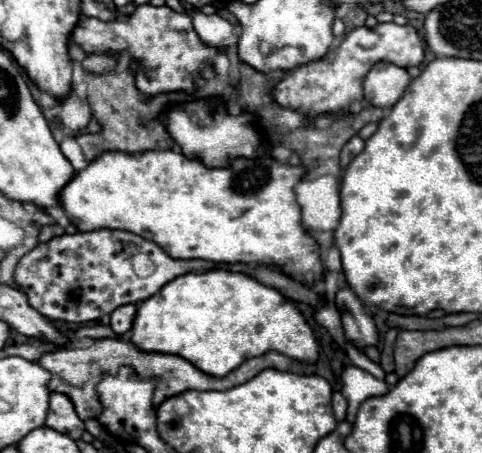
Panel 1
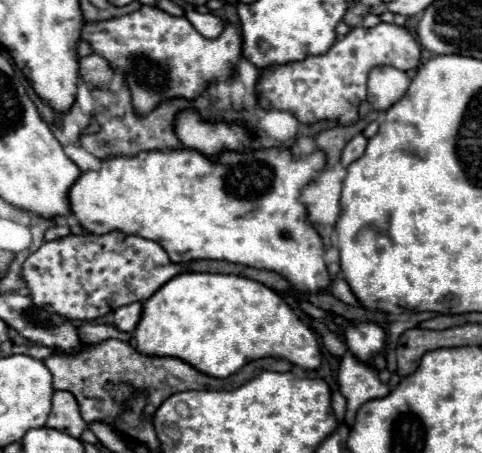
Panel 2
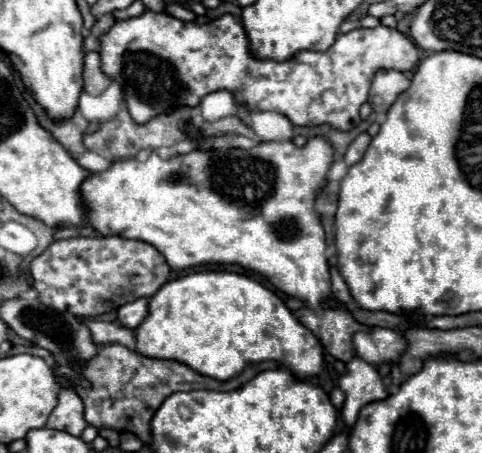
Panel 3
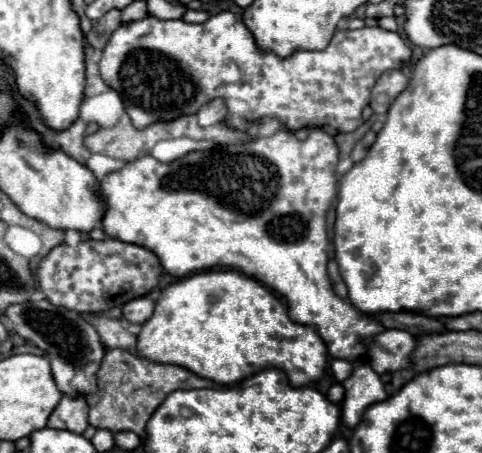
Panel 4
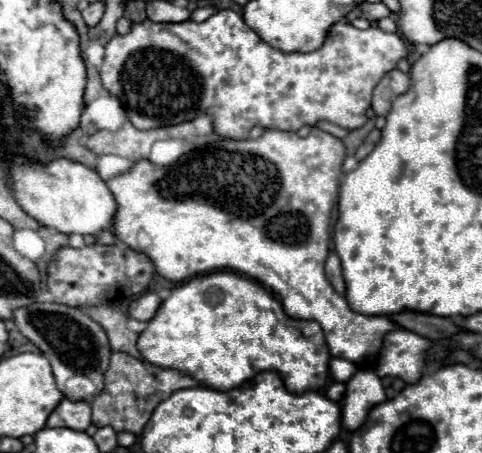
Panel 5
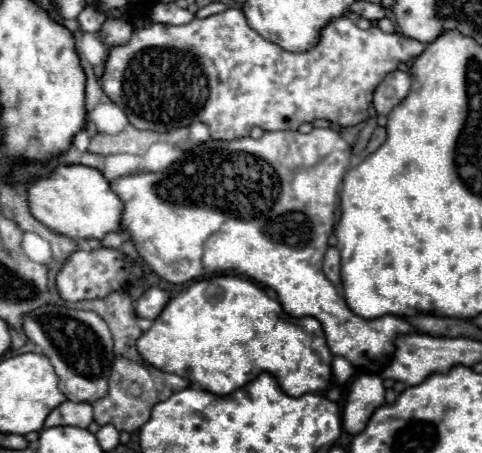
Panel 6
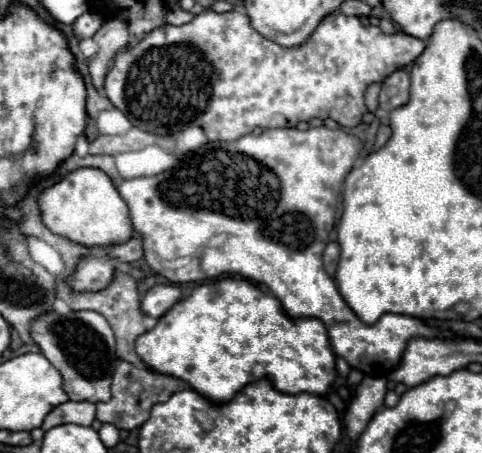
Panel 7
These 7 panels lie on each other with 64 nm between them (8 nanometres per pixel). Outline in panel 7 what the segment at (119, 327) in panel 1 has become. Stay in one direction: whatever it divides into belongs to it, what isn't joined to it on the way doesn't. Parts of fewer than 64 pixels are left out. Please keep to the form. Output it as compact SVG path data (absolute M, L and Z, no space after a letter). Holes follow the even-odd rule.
M160 284L160 286L150 288L144 294L144 298L140 302L140 308L142 308L144 314L148 314L152 318L160 318L176 300L180 300L180 296L182 296L182 292L180 292L178 286Z

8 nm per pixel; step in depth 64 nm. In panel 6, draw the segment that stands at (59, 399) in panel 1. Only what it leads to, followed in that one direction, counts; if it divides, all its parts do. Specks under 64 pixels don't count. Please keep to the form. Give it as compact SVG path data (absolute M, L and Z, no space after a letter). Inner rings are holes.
M62 402L60 406L56 406L48 418L44 428L52 428L52 426L76 426L76 428L88 428L88 424L92 422L92 406L86 402Z

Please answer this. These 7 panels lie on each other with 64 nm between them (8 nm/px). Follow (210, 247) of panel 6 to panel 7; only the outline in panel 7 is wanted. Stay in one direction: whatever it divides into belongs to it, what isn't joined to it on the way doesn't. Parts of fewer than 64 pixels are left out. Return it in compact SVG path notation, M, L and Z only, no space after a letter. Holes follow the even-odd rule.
M326 126L320 128L310 128L306 132L298 130L298 128L270 128L264 130L260 136L248 134L242 136L240 140L234 142L208 142L208 146L204 146L204 150L198 152L198 156L190 156L186 160L182 160L178 166L174 166L172 170L166 170L162 174L156 176L142 176L142 178L130 178L130 180L122 180L116 188L120 192L120 196L124 198L124 202L128 204L130 210L130 220L132 220L132 228L140 234L142 238L142 248L144 248L144 260L148 262L148 266L162 274L166 280L170 280L172 284L186 284L186 282L202 282L202 280L210 280L210 278L218 278L222 274L234 274L240 278L246 278L250 282L256 284L266 284L272 294L282 302L282 308L288 316L292 318L318 318L324 322L326 330L328 330L328 338L330 338L330 346L334 350L336 356L342 356L352 368L358 368L360 372L368 374L368 376L386 376L390 370L394 370L400 362L400 356L408 344L410 338L436 338L436 336L446 336L446 338L454 338L454 334L450 332L442 332L438 328L430 328L426 326L422 320L412 318L412 316L402 316L402 314L384 314L376 324L364 324L350 308L348 308L348 316L346 316L346 302L340 296L336 282L324 272L322 266L322 252L328 244L328 234L334 228L334 210L336 210L336 188L340 186L340 182L346 178L346 174L350 172L350 168L354 166L354 160L360 156L360 148L362 142L354 136L348 136L342 130L330 130Z

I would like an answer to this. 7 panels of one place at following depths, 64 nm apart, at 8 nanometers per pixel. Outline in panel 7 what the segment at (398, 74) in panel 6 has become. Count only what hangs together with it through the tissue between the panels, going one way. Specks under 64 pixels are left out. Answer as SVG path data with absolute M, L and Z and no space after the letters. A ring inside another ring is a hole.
M396 70L382 82L382 90L380 90L380 96L378 96L378 106L382 110L390 112L390 110L408 102L408 92L410 92L408 72L406 70Z

